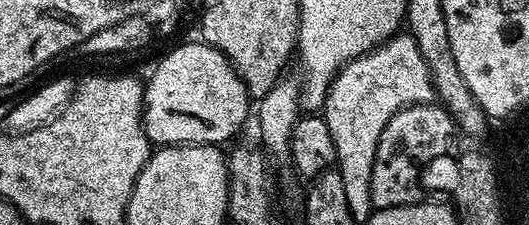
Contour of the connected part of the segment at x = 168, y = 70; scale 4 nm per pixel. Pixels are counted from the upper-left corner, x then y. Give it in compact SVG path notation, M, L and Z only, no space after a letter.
M195 40L196 42L188 42L185 46L176 46L160 63L156 66L156 71L149 78L146 78L144 88L144 131L148 137L149 143L161 146L194 146L197 144L224 144L227 138L232 138L244 126L244 121L249 121L250 110L248 114L248 105L250 99L248 97L248 89L244 86L244 82L238 76L238 72L232 67L231 60L222 52L218 52L212 46L207 46L203 40Z

